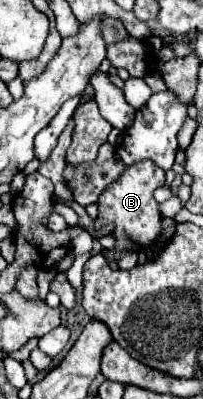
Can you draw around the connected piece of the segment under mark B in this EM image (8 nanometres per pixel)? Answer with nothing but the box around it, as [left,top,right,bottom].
[98,159,164,261]

